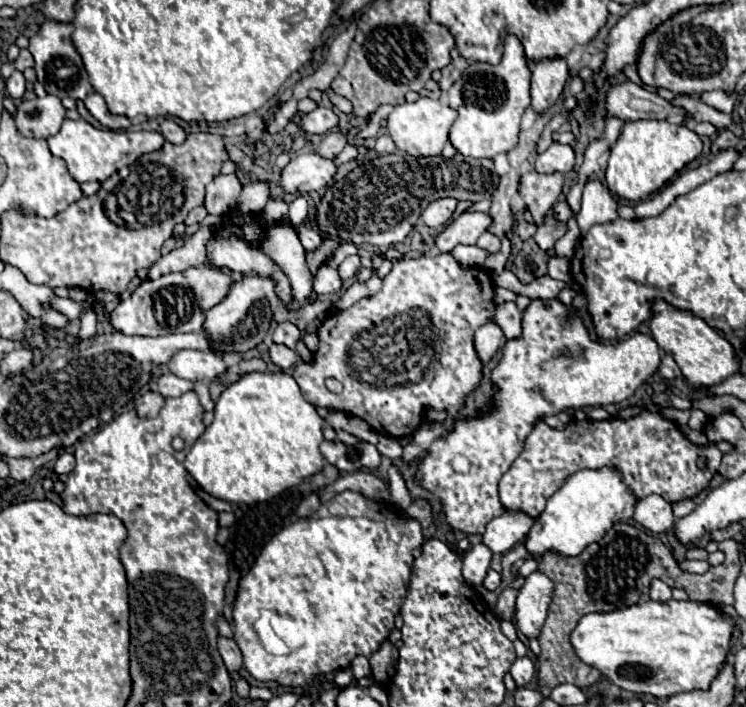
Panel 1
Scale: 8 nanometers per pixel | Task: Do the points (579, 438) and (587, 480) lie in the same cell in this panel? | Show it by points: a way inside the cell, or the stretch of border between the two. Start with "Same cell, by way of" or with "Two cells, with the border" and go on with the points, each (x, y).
Two cells, with the border (552, 497), (561, 489), (562, 484), (565, 484), (571, 475), (583, 469), (599, 470), (605, 467), (616, 469), (622, 475), (623, 483), (627, 486)

